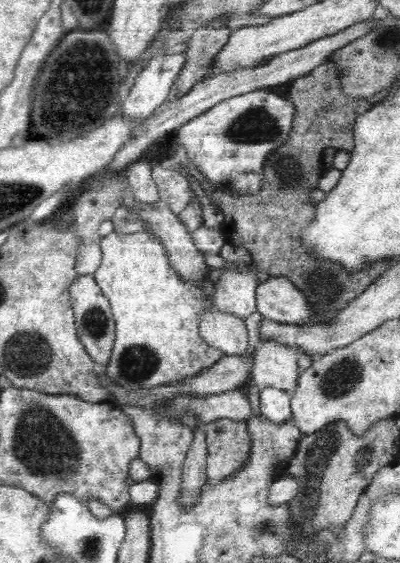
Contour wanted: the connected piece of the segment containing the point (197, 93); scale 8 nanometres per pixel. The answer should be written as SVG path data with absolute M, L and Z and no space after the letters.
M369 21L359 22L341 30L339 33L319 38L318 41L311 42L310 45L303 46L302 49L276 54L267 64L262 66L231 70L230 72L218 73L216 76L204 79L199 84L196 84L190 92L172 102L166 101L162 103L147 119L143 119L142 123L132 131L131 137L127 138L127 141L118 149L114 158L105 166L104 170L100 171L111 171L119 174L132 162L138 161L142 151L144 149L148 150L154 142L158 142L156 140L160 140L164 136L172 136L183 124L206 112L215 104L239 94L266 89L266 86L273 87L276 84L285 84L288 80L292 81L299 76L308 74L320 64L330 60L330 56L335 50L346 46L349 42L354 42L357 38L362 38L372 28L373 25Z

